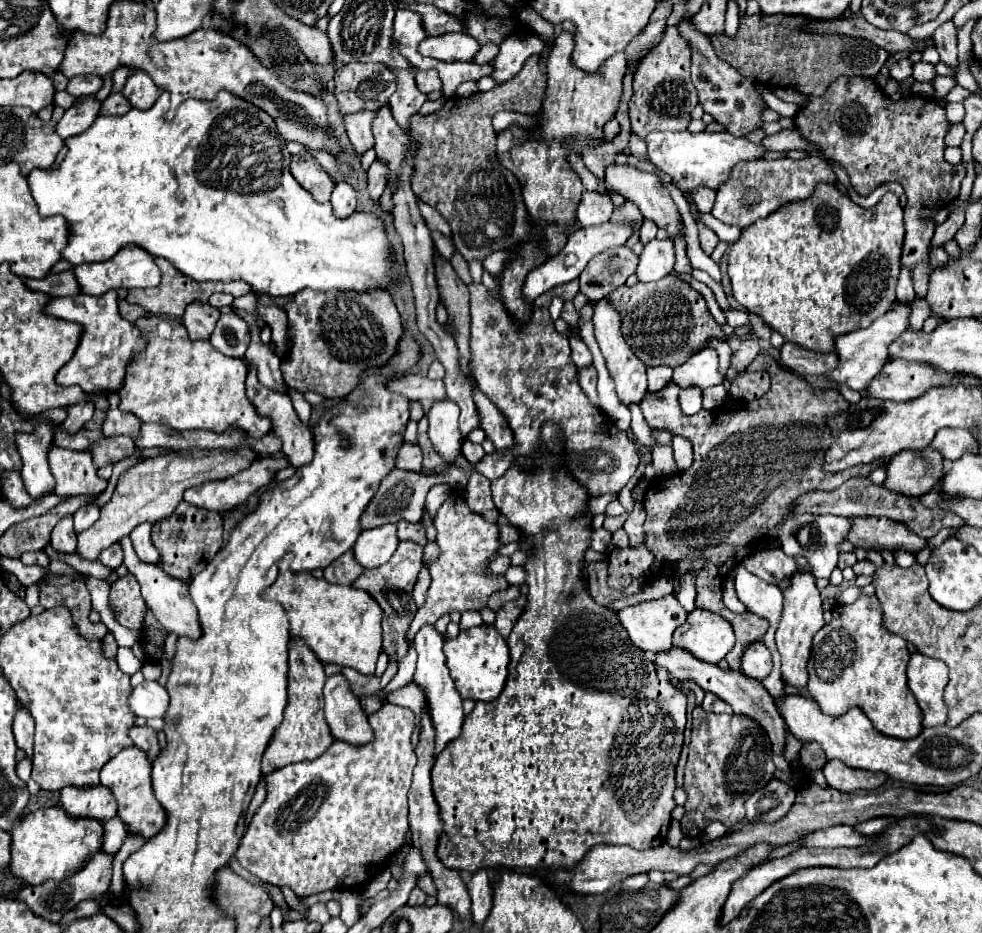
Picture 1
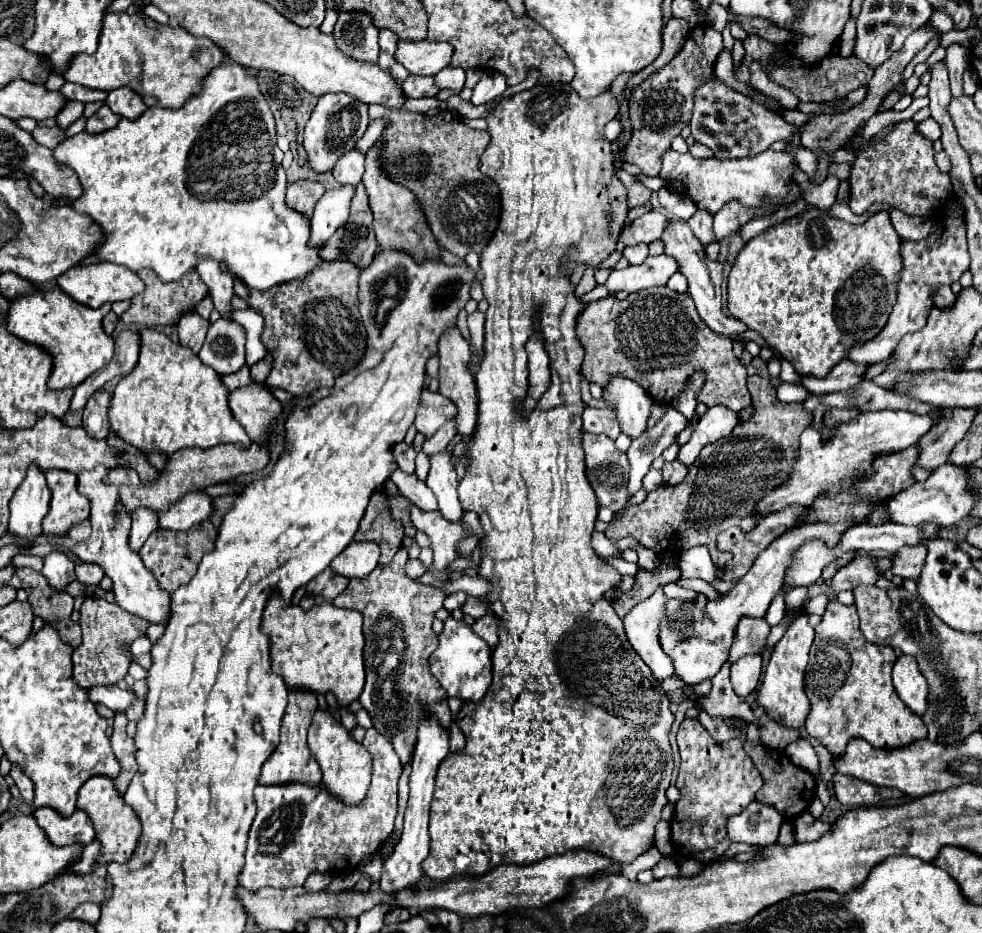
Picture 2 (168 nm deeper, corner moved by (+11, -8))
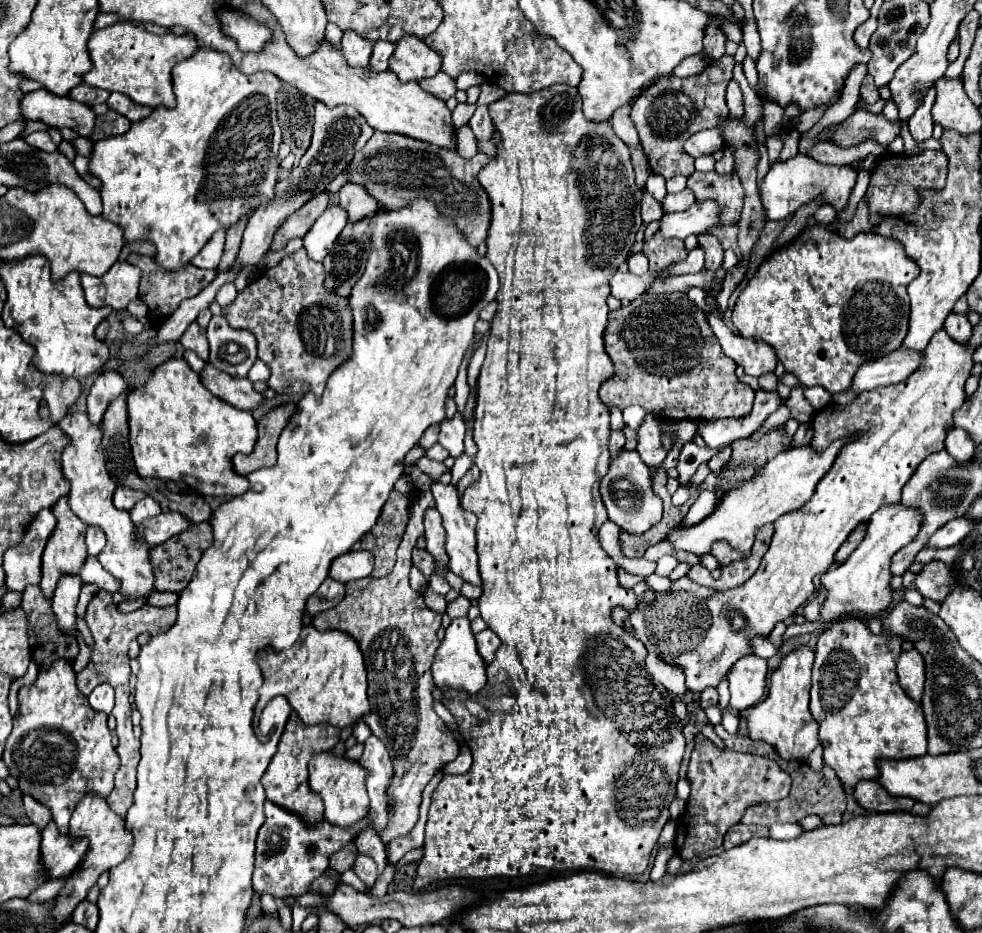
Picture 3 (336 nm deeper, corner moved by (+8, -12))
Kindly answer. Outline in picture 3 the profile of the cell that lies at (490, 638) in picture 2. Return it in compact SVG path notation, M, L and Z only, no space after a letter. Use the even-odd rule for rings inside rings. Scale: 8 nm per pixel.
M486 628L486 630L482 630L482 632L476 634L476 642L478 642L478 652L484 658L484 662L492 664L494 654L500 648L500 638L496 636L496 632L490 630L490 628Z

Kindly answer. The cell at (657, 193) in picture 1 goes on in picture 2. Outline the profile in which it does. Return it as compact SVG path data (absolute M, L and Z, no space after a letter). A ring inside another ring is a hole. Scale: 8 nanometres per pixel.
M671 220L665 226L665 232L661 234L661 242L665 246L665 254L667 256L673 256L673 260L677 260L679 272L687 278L687 284L689 284L687 294L693 298L701 320L713 332L723 334L723 336L733 336L733 334L745 332L747 326L743 322L739 322L735 318L723 316L723 312L721 312L721 278L723 278L723 266L719 262L713 262L713 260L709 260L705 256L703 244L697 240L697 236L693 236L693 232L687 226L687 222L683 222L683 220Z

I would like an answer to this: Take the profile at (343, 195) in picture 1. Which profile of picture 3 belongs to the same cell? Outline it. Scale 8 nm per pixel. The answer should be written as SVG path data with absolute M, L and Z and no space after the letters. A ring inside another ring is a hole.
M330 206L304 236L304 248L308 256L316 262L322 262L334 247L334 242L344 230L346 222L348 222L346 212L340 206Z

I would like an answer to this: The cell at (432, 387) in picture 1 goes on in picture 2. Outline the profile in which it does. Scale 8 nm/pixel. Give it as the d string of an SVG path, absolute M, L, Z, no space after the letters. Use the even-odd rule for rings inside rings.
M425 388L421 392L421 404L417 408L415 428L429 438L435 434L439 426L443 426L455 414L457 414L457 408L449 398L441 396L439 392L429 392Z

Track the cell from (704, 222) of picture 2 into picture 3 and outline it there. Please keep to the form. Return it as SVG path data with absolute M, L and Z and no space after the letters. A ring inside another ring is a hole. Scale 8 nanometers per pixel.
M700 234L698 242L700 242L700 248L704 248L704 252L706 252L706 270L716 272L718 268L722 268L724 248L718 242L718 238L712 234Z

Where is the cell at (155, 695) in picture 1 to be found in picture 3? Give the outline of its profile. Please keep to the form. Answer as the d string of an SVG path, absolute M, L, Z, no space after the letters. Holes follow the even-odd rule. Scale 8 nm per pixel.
M100 684L100 686L96 686L96 690L92 690L88 700L94 710L110 714L114 708L114 690L110 684Z

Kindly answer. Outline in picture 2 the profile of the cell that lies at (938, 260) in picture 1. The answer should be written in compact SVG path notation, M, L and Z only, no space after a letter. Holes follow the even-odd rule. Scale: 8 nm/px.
M939 288L937 292L933 292L933 302L937 308L947 308L951 306L955 300L955 294L951 288Z

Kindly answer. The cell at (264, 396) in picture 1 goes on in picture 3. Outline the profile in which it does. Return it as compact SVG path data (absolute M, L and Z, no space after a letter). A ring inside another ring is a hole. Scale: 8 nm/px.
M206 362L206 366L202 368L200 380L214 396L240 410L250 412L264 400L262 394L252 388L252 382L248 378L234 378L226 372L218 372L210 362Z

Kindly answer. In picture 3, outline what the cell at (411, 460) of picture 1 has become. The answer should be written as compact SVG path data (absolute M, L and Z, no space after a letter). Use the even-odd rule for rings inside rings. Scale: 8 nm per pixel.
M436 508L426 510L424 526L426 526L426 534L424 534L426 536L426 550L432 554L436 570L450 570L448 554L446 554L446 548L444 548L446 532L444 532L444 526L442 526L442 520L440 520L440 512Z

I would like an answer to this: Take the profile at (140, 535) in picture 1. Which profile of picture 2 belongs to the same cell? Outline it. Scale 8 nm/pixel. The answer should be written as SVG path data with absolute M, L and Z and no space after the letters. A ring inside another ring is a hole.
M139 508L133 514L133 526L129 532L129 548L133 548L133 552L139 552L139 548L143 546L143 542L149 538L153 530L157 530L157 514L153 514L147 508Z

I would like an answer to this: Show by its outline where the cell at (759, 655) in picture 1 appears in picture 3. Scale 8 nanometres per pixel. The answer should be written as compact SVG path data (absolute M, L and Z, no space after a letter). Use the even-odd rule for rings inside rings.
M744 656L740 658L730 674L730 708L734 710L748 710L756 706L766 692L766 660L758 656Z

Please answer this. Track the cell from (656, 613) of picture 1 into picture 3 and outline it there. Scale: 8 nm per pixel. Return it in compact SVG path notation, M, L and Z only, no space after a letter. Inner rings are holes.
M652 652L648 654L646 668L660 684L664 684L664 688L668 692L672 692L676 696L682 696L682 694L688 692L688 688L684 684L684 672L680 668L674 668L674 666L662 662L656 654L652 654Z

